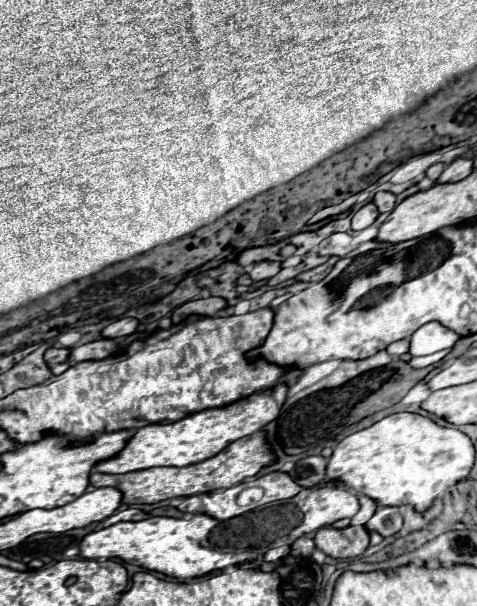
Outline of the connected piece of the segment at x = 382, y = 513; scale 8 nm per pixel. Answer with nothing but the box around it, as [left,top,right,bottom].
[365,506,403,538]

